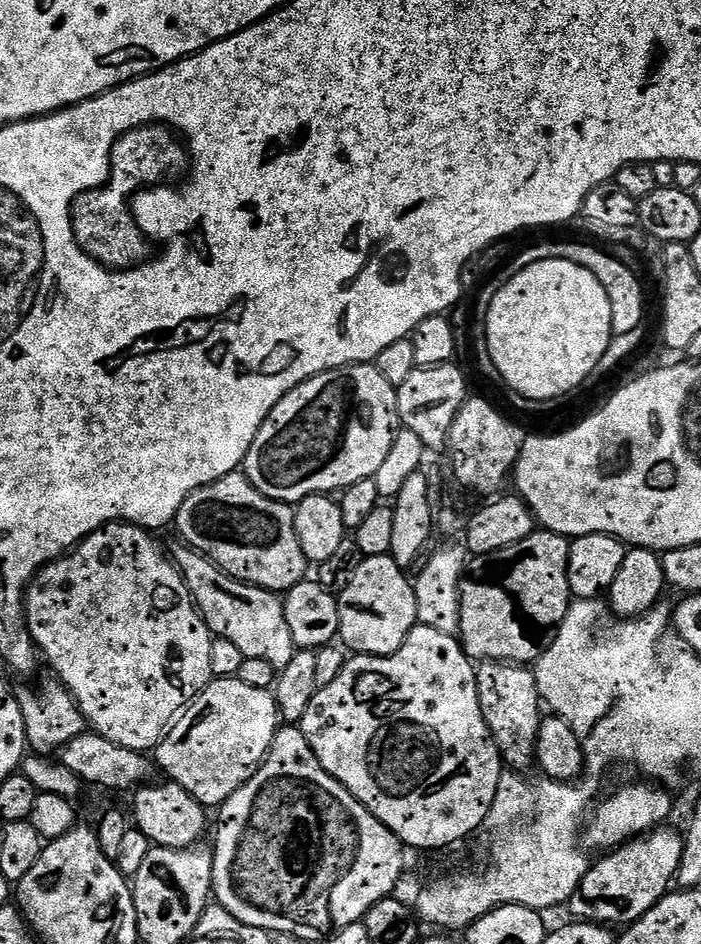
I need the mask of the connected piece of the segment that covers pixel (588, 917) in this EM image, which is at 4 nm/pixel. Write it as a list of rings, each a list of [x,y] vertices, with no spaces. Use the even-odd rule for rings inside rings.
[[[669,826],[653,828],[651,832],[636,837],[635,840],[629,840],[627,844],[620,845],[619,848],[609,851],[600,861],[593,863],[588,872],[582,878],[579,890],[572,895],[570,909],[577,921],[590,924],[602,924],[613,926],[631,926],[637,920],[642,919],[644,915],[651,910],[661,900],[662,897],[673,887],[680,871],[680,863],[684,857],[685,837],[680,836]]]

